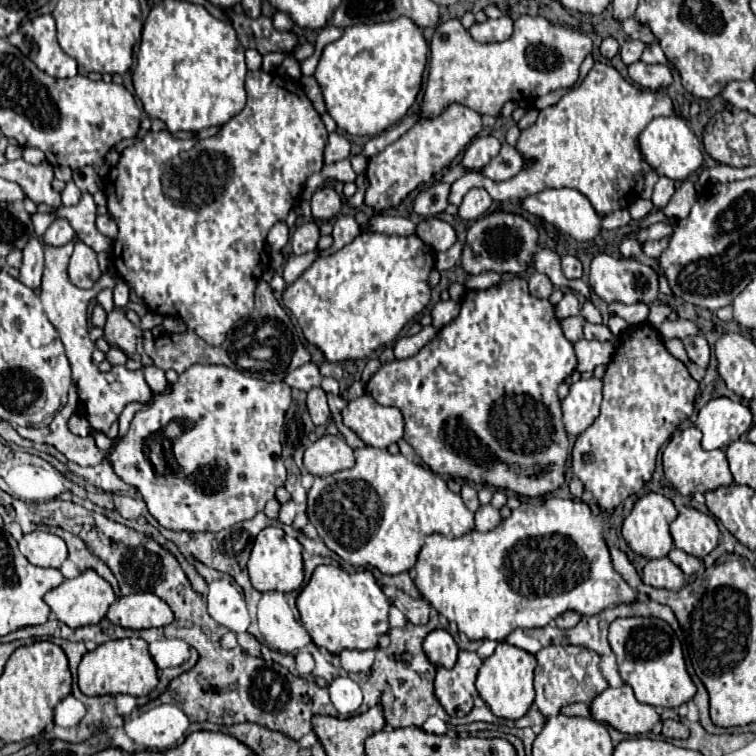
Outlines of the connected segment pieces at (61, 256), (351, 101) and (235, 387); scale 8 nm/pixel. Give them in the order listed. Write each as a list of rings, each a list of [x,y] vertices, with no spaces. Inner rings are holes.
[[[70,242],[70,244],[65,244],[63,248],[47,248],[45,246],[45,270],[43,270],[43,284],[41,284],[41,302],[43,302],[47,318],[51,320],[55,330],[59,332],[59,338],[65,346],[65,354],[71,362],[73,382],[77,386],[79,408],[81,408],[83,416],[89,420],[93,430],[107,432],[109,426],[119,418],[121,410],[129,402],[151,400],[153,392],[147,386],[141,370],[127,370],[124,365],[117,365],[113,366],[109,372],[101,372],[93,364],[93,360],[91,360],[93,342],[89,340],[89,330],[87,330],[87,304],[107,286],[113,289],[120,281],[120,277],[117,274],[114,277],[114,274],[104,273],[92,288],[86,290],[75,288],[67,280],[67,260],[74,250],[74,245],[74,242]]]
[[[401,16],[391,22],[359,24],[345,28],[339,40],[323,48],[315,70],[315,80],[321,88],[325,108],[329,116],[337,122],[339,130],[351,136],[377,136],[389,126],[395,126],[413,106],[421,90],[425,64],[427,64],[427,44],[421,30],[409,18]]]
[[[203,364],[191,366],[187,372],[183,372],[179,376],[179,380],[175,384],[171,384],[171,388],[173,388],[171,394],[157,394],[153,398],[153,404],[147,410],[135,414],[127,436],[121,442],[117,442],[115,452],[107,458],[109,464],[113,466],[115,474],[141,492],[151,516],[155,516],[157,522],[161,526],[169,528],[169,530],[219,532],[223,528],[235,526],[243,520],[251,520],[255,514],[263,512],[265,504],[271,498],[275,498],[275,490],[285,484],[285,466],[283,466],[281,456],[282,443],[280,436],[283,431],[283,422],[285,422],[285,412],[291,404],[291,388],[285,382],[266,382],[262,378],[253,376],[251,372],[239,372],[239,370],[227,368],[227,366],[203,366]]]

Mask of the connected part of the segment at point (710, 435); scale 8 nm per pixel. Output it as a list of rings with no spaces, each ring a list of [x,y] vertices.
[[[713,398],[699,410],[695,426],[703,432],[705,450],[725,450],[751,428],[751,410],[729,398]]]

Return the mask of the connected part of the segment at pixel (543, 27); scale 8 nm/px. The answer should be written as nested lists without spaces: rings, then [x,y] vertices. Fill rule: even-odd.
[[[519,16],[513,22],[509,40],[475,44],[457,18],[435,28],[425,94],[417,118],[439,116],[449,104],[463,104],[477,114],[499,116],[505,102],[535,100],[557,88],[571,88],[579,78],[579,66],[591,52],[591,38],[567,26],[551,24],[543,16]]]

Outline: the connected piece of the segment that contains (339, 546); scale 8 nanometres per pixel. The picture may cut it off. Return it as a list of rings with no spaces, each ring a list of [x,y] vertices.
[[[363,446],[355,448],[355,466],[335,472],[325,478],[315,478],[307,494],[307,516],[317,528],[325,546],[337,552],[345,562],[353,566],[371,566],[381,574],[399,574],[415,566],[423,538],[429,534],[463,536],[475,528],[473,512],[463,504],[459,494],[453,494],[441,476],[433,474],[425,466],[417,466],[405,460],[401,454],[393,456],[387,450]]]

